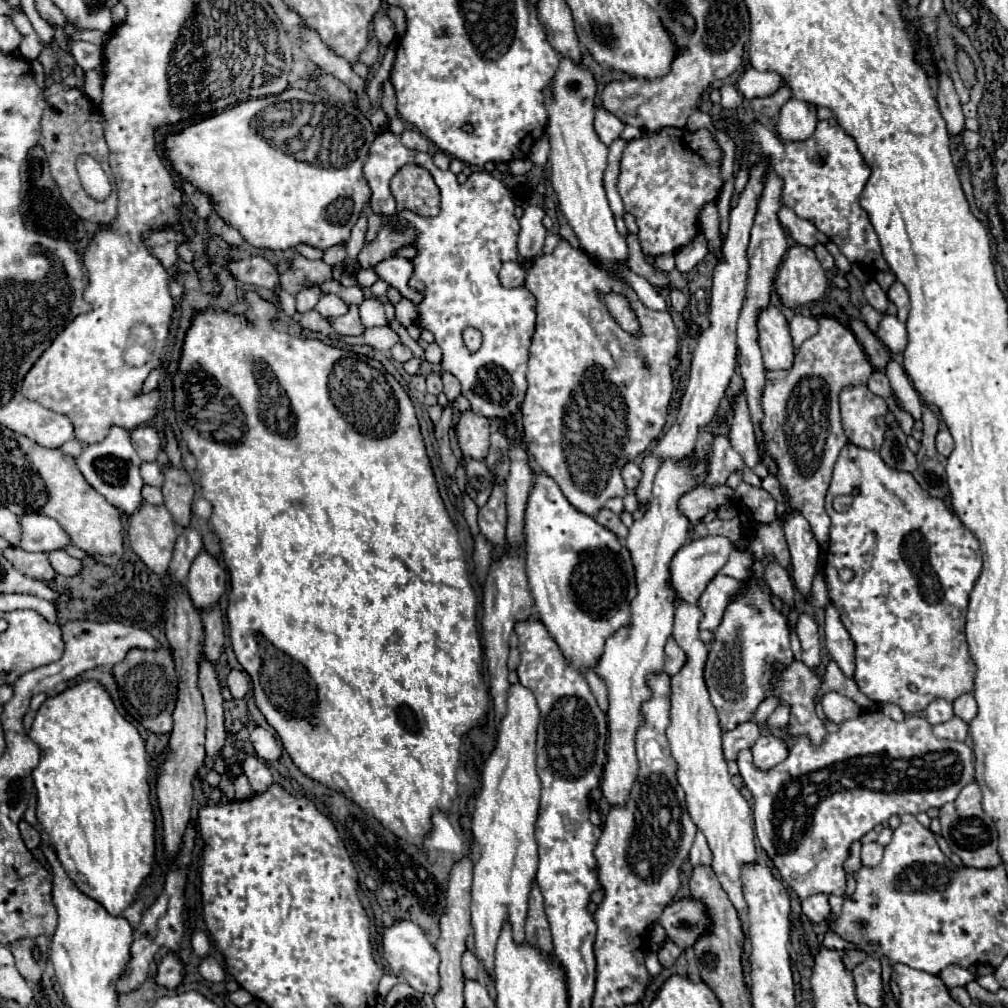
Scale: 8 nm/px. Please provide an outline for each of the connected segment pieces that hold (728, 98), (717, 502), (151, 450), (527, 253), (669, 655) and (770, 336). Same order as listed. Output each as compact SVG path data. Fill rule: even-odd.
M721 85L721 105L725 109L735 109L741 105L741 95L735 85Z
M727 485L715 487L715 489L695 487L695 489L691 489L679 497L677 509L681 511L681 515L685 515L695 525L707 511L725 505L733 497L735 497L733 489L729 489Z
M153 427L133 429L131 439L133 439L133 445L135 445L135 449L143 461L155 461L157 459L161 443L159 443L159 435Z
M531 205L531 207L525 207L521 219L519 219L519 225L521 225L521 231L519 231L519 263L523 263L525 259L531 259L531 257L537 257L541 253L541 247L545 243L545 225L543 225L543 217L545 217L545 211L537 205Z
M669 637L667 645L665 645L665 673L673 677L675 673L679 673L679 669L683 665L685 665L683 649L677 645L677 641L673 637Z
M767 305L761 309L757 319L757 331L759 331L759 347L763 353L763 363L767 369L787 369L793 361L793 343L787 327L787 319L783 313Z

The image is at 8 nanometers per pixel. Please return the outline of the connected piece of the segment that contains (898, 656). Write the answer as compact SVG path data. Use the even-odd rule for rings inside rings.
M847 443L841 449L841 455L835 463L833 469L833 479L825 497L825 509L827 515L831 517L831 533L829 533L829 549L827 549L827 561L825 561L825 577L827 577L827 589L829 589L829 597L831 601L835 601L841 609L841 617L843 623L847 627L847 631L851 633L853 641L855 641L855 683L859 685L859 689L875 703L893 703L897 707L901 707L903 713L915 715L927 709L927 705L935 699L945 699L945 701L955 701L957 697L965 695L965 693L973 693L973 685L975 685L975 663L969 655L967 649L967 641L965 641L965 615L967 615L967 605L969 605L969 595L981 575L983 563L981 563L981 551L979 551L979 541L975 539L975 535L959 521L959 517L937 497L931 497L915 479L911 473L901 473L895 471L891 467L887 467L883 463L883 459L879 457L877 451L867 451L867 449L859 449L857 445ZM853 489L859 489L859 493L853 497L853 503L849 507L847 513L835 513L831 507L833 497L837 495L851 495ZM841 569L851 569L853 571L853 579L849 583L845 583L839 577Z

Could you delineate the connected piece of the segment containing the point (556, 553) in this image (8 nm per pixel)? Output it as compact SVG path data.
M543 471L535 473L533 489L525 507L525 567L537 615L557 641L563 655L575 669L595 667L603 653L605 639L629 621L629 603L637 593L635 571L627 547L593 517L579 513L563 497L557 483Z

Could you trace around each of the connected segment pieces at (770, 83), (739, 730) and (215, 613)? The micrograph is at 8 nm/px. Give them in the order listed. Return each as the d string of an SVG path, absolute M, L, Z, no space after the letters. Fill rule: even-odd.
M749 67L739 79L737 87L743 93L743 97L753 99L753 97L767 97L767 93L775 93L779 85L783 85L783 79L777 73L761 73Z
M755 721L739 723L731 731L723 731L723 755L725 759L735 759L739 749L751 747L759 737L759 725Z
M211 607L203 613L203 629L205 629L205 655L211 663L215 663L223 651L223 619L219 607Z

